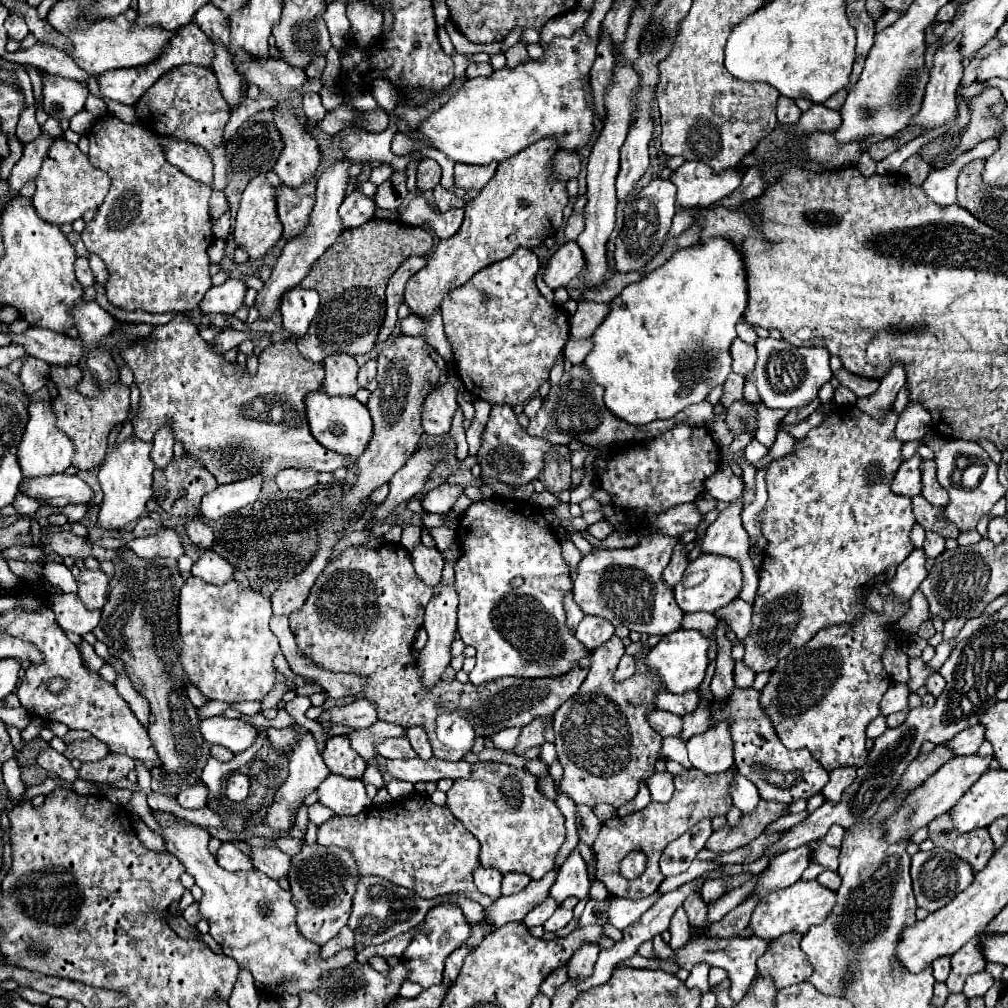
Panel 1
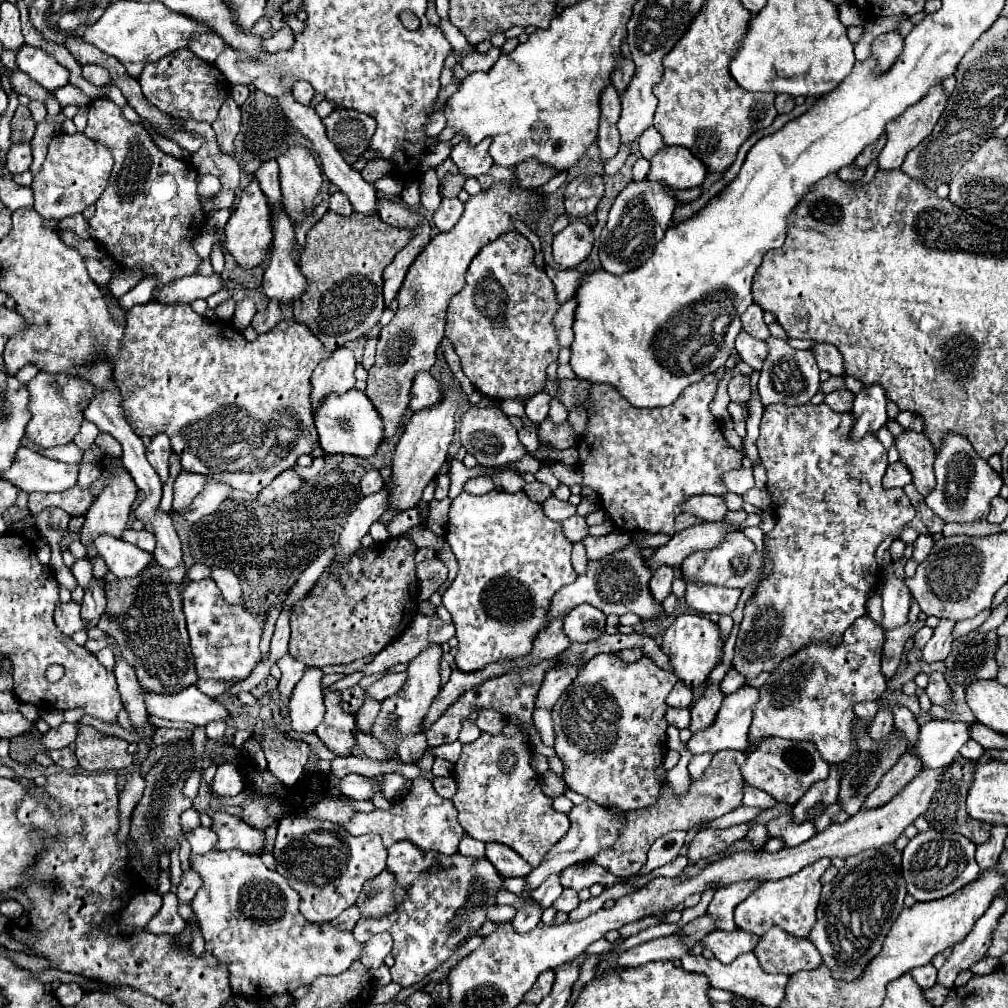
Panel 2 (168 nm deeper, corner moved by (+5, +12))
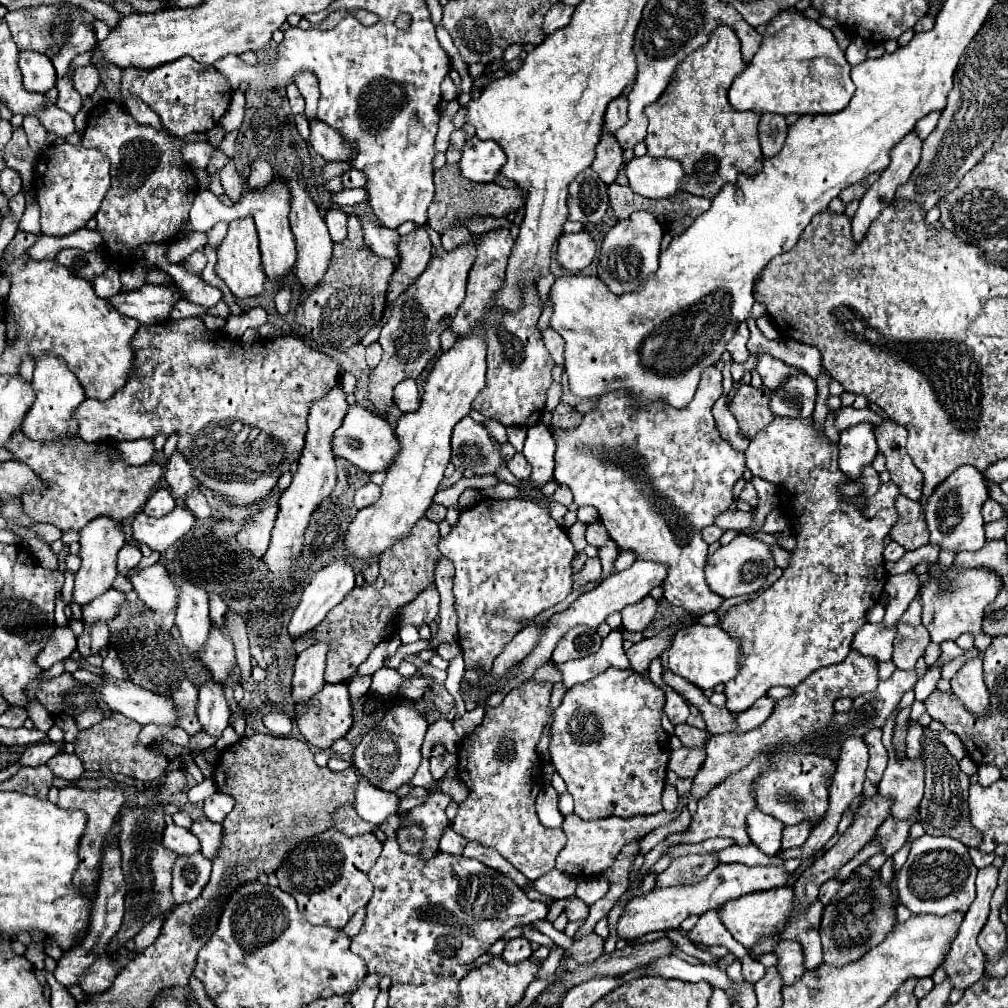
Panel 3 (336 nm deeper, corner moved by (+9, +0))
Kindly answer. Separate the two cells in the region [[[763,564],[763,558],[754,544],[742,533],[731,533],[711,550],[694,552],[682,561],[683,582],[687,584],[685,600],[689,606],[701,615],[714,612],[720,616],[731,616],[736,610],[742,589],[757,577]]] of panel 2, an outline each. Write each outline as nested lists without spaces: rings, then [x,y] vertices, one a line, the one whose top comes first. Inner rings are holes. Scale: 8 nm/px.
[[[731,533],[729,539],[725,539],[711,550],[694,552],[682,561],[681,570],[685,584],[698,586],[723,586],[739,589],[740,591],[757,577],[763,564],[763,558],[757,552],[754,544],[742,533]]]
[[[687,584],[685,600],[689,606],[701,615],[709,615],[714,612],[720,616],[731,616],[736,610],[738,598],[742,591],[723,586],[698,586]]]

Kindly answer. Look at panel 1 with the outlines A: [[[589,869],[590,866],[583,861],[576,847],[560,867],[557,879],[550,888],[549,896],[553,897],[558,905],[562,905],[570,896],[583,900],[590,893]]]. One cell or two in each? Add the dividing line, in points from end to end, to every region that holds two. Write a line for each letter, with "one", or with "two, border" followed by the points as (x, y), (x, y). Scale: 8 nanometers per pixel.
A: one

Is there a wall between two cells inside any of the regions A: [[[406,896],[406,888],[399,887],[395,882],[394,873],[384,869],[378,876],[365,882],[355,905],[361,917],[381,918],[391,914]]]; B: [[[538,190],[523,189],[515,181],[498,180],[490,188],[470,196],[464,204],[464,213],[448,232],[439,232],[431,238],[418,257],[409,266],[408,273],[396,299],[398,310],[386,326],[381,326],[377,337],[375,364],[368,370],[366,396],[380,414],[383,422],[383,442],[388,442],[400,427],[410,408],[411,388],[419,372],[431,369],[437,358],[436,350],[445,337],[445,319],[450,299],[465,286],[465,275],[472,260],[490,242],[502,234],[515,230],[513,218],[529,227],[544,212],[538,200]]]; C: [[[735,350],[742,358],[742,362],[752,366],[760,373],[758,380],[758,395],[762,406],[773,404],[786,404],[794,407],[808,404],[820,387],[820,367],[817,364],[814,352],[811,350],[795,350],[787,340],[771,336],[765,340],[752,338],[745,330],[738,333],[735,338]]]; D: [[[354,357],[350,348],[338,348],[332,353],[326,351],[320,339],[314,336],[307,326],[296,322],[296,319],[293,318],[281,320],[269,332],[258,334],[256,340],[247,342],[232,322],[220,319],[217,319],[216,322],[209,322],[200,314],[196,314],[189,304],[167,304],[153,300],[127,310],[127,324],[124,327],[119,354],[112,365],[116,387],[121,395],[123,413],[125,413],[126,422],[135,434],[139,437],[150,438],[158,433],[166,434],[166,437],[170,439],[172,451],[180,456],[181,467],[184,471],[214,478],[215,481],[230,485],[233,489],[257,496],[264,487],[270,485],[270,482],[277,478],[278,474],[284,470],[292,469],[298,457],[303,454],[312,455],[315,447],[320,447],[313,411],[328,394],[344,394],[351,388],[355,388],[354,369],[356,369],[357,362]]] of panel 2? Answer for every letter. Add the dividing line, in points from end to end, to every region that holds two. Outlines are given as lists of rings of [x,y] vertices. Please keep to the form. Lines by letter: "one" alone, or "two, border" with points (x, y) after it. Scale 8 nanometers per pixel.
A: one
B: one
C: two, border (763, 340), (768, 348), (768, 352), (763, 359), (761, 368), (758, 370)
D: two, border (331, 355), (324, 358), (311, 373), (310, 383), (312, 388), (310, 400), (313, 409)

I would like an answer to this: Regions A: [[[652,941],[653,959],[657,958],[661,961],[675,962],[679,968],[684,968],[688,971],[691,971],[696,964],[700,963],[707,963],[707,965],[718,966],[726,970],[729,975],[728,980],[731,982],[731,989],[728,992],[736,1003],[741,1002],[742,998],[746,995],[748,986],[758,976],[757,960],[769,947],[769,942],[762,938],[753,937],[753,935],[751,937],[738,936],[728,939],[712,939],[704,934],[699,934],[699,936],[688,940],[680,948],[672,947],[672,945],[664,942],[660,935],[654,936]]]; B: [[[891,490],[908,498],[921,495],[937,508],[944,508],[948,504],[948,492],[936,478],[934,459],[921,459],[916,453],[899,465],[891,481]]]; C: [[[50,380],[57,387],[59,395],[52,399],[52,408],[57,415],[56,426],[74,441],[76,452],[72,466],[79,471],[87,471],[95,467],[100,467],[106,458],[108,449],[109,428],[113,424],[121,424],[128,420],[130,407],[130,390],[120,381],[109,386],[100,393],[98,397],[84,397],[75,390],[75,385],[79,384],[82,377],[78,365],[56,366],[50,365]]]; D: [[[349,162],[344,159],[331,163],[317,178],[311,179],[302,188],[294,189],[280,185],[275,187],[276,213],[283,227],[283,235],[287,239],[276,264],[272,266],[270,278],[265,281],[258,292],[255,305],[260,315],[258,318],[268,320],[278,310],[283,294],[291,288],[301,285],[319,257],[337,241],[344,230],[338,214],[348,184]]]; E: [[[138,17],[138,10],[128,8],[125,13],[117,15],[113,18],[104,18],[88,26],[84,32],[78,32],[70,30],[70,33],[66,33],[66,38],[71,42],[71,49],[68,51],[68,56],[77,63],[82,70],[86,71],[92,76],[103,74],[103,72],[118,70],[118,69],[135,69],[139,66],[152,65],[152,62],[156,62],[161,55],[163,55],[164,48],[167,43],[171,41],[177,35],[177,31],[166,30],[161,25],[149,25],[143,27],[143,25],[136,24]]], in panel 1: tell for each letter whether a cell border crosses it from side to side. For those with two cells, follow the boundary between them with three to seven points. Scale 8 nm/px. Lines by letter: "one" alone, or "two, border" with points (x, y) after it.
A: one
B: two, border (922, 459), (919, 464), (920, 494)
C: one
D: two, border (317, 178), (315, 181), (314, 204), (311, 207), (308, 222), (300, 233), (287, 239)
E: one

